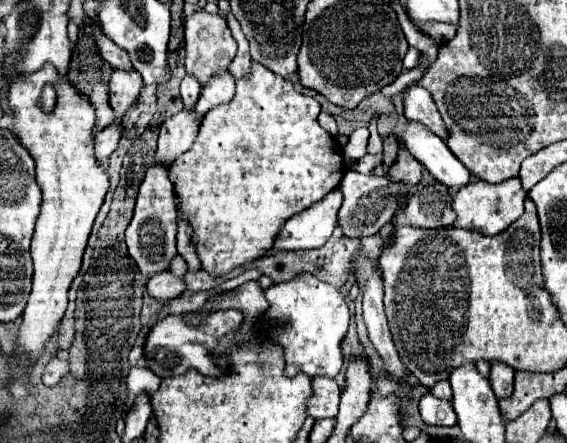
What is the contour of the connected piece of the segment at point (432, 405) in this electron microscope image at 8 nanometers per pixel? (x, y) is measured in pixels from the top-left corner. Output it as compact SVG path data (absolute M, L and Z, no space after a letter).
M430 392L420 398L420 416L426 424L432 426L454 426L456 412L448 400L440 400Z

